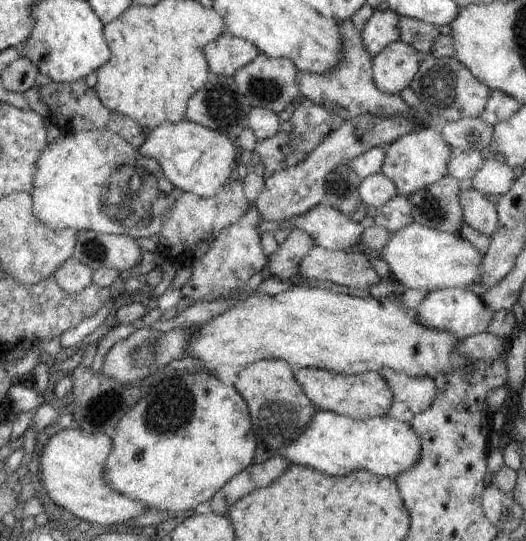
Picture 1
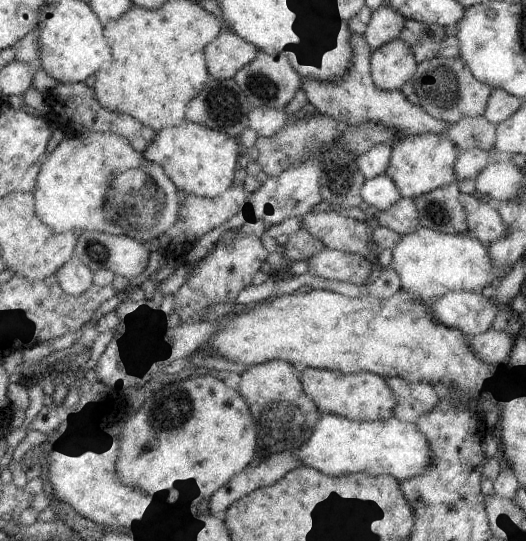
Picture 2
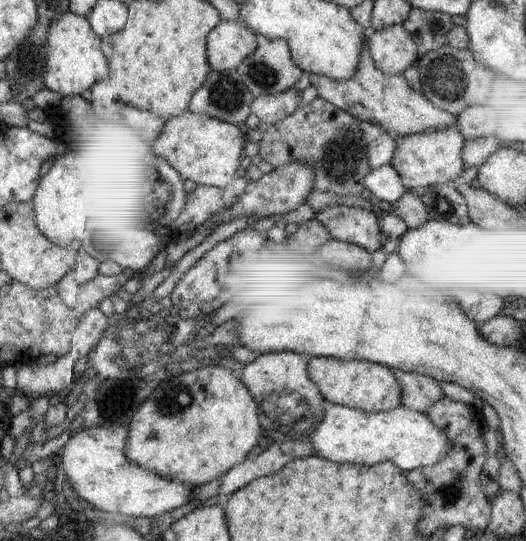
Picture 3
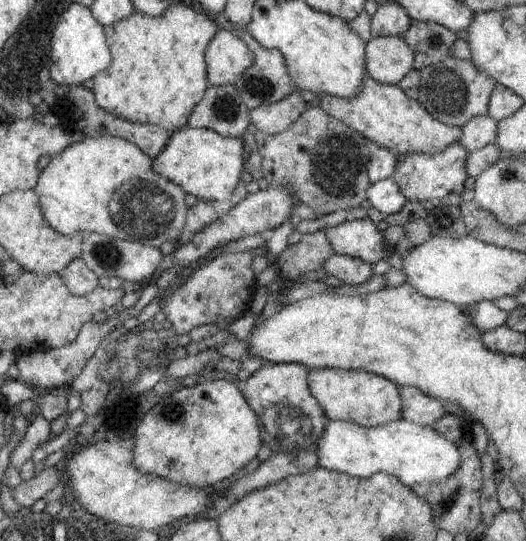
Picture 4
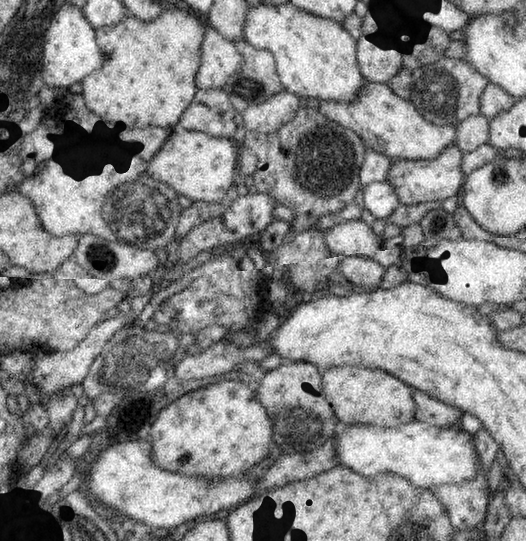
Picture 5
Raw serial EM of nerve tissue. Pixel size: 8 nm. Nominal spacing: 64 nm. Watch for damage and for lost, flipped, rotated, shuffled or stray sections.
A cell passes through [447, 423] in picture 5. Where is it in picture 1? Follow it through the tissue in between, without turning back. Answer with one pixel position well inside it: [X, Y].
[411, 395]

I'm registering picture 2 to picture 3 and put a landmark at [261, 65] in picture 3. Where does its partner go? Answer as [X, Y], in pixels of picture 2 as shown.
[259, 77]

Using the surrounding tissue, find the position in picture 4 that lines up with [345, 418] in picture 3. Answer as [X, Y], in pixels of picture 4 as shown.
[343, 430]

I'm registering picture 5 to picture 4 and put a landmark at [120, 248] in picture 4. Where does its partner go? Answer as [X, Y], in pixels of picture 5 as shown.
[111, 249]

